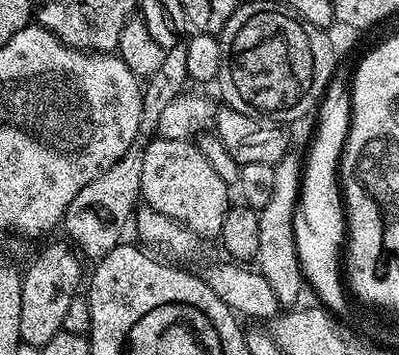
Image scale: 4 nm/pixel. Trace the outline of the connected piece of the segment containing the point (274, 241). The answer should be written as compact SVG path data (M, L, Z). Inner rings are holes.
M295 152L283 154L274 164L274 192L270 200L258 211L258 252L254 259L260 274L270 284L281 307L297 305L296 297L306 290L303 270L300 267L298 247L295 244L294 218L299 204L302 158Z

